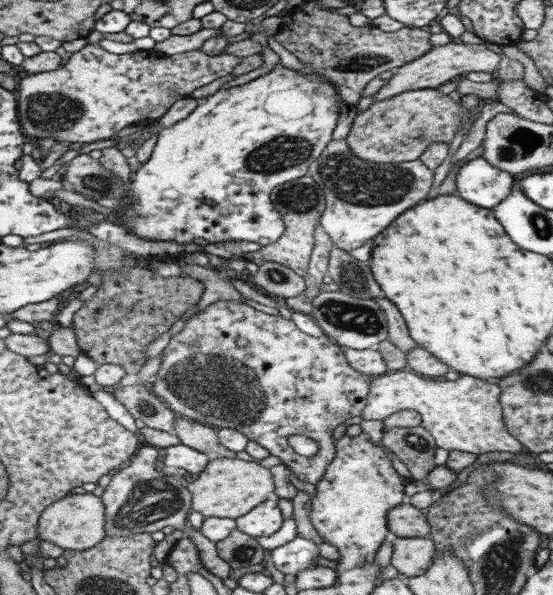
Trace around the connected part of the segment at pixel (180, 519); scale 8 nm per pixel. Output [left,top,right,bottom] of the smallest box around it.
[99,443,232,578]

